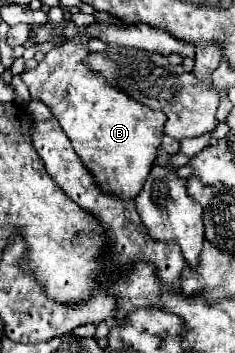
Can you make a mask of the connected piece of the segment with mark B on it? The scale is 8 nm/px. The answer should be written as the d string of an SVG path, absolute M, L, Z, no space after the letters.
M88 37L68 39L64 45L46 53L44 61L40 61L36 69L24 71L20 77L28 85L32 99L38 99L50 107L62 131L68 135L76 155L82 159L84 167L90 171L90 175L98 183L98 189L104 193L116 195L120 199L136 199L154 165L158 145L162 143L162 127L166 123L166 115L162 115L162 111L150 111L150 107L144 107L142 103L138 105L138 101L126 97L126 93L118 91L116 87L110 87L102 77L90 71L82 63L82 59L90 53L86 41Z

